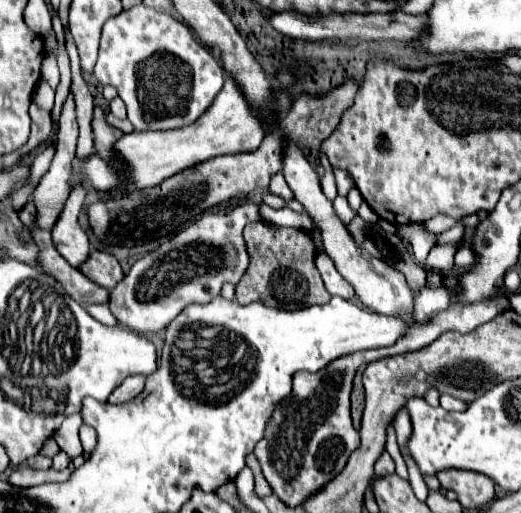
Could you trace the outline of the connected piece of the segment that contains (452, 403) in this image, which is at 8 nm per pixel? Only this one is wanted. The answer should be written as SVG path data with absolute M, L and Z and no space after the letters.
M440 395L440 406L446 411L462 412L467 409L468 404L449 395Z

